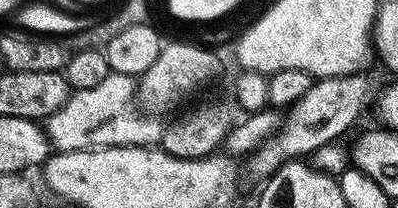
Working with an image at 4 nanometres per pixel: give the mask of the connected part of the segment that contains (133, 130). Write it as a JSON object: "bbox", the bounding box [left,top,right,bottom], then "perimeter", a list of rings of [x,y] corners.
{"bbox":[45,73,164,151],"perimeter":[[[109,73],[102,84],[92,89],[73,91],[66,103],[45,121],[45,133],[53,149],[82,151],[114,146],[157,147],[162,140],[164,124],[153,115],[140,116],[137,81],[124,73]]]}

